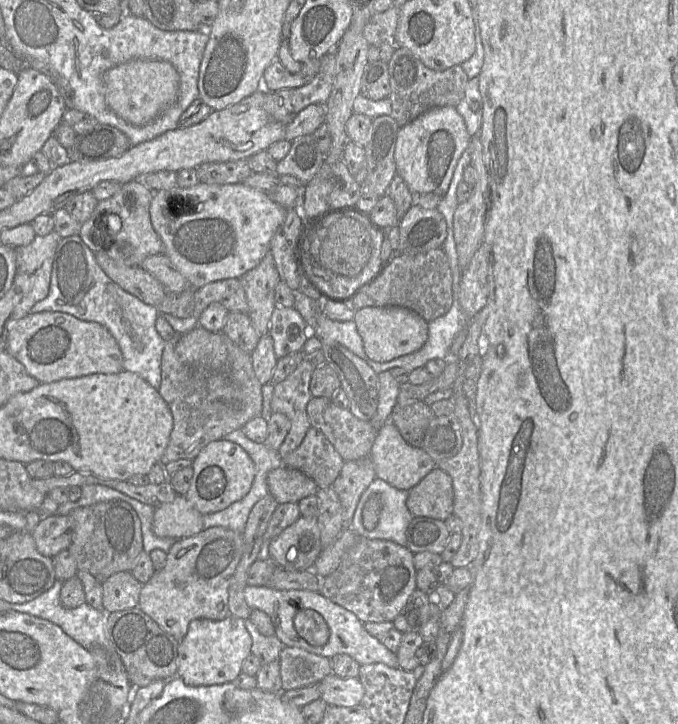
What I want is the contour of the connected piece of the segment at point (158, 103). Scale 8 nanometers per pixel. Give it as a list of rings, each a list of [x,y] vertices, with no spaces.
[[[134,59],[109,69],[104,75],[105,101],[120,118],[135,126],[154,120],[177,98],[179,75],[172,64],[154,59]]]

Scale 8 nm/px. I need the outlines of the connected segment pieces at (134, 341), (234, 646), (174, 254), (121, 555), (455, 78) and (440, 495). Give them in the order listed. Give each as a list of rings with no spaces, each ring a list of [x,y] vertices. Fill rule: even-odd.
[[[79,235],[62,238],[57,245],[46,298],[34,304],[30,313],[64,312],[97,322],[115,338],[123,355],[123,370],[137,373],[157,390],[161,384],[161,360],[166,342],[156,329],[160,315],[156,306],[148,305],[123,290],[99,267],[94,252]]]
[[[228,615],[220,621],[194,619],[179,642],[176,676],[194,687],[232,682],[242,673],[242,664],[251,653],[251,646],[252,638],[241,618]]]
[[[199,182],[193,187],[180,188],[176,186],[170,190],[159,190],[153,192],[154,193],[150,203],[149,214],[153,229],[158,234],[163,243],[163,254],[165,254],[169,258],[169,260],[179,271],[179,273],[188,281],[190,288],[192,289],[199,289],[206,284],[219,280],[229,278],[239,279],[243,274],[256,267],[263,259],[263,257],[270,251],[271,239],[273,238],[276,231],[283,224],[287,212],[286,208],[273,202],[267,196],[265,191],[248,187],[243,183],[211,185]]]
[[[122,500],[99,502],[93,505],[73,510],[69,517],[73,525],[72,542],[67,550],[73,555],[78,570],[85,570],[93,575],[101,584],[111,575],[130,572],[137,562],[137,558],[144,551],[140,519],[132,506]]]
[[[397,47],[388,62],[391,91],[389,100],[392,105],[391,117],[399,127],[412,122],[425,112],[439,107],[456,107],[464,97],[469,80],[461,65],[442,71],[426,67],[409,49]]]
[[[435,467],[408,491],[406,506],[414,517],[446,520],[453,514],[452,478],[439,467]]]

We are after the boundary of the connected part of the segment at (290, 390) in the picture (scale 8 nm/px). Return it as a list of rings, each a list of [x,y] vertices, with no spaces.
[[[303,359],[284,381],[274,385],[271,411],[284,414],[291,423],[290,430],[278,450],[281,458],[293,452],[302,443],[311,427],[306,408],[312,398],[310,381],[314,369],[309,359]]]

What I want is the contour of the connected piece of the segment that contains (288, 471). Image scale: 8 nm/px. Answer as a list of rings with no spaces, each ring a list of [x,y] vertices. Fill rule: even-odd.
[[[282,465],[267,475],[267,486],[278,504],[298,503],[301,499],[316,495],[317,484],[302,472]]]

